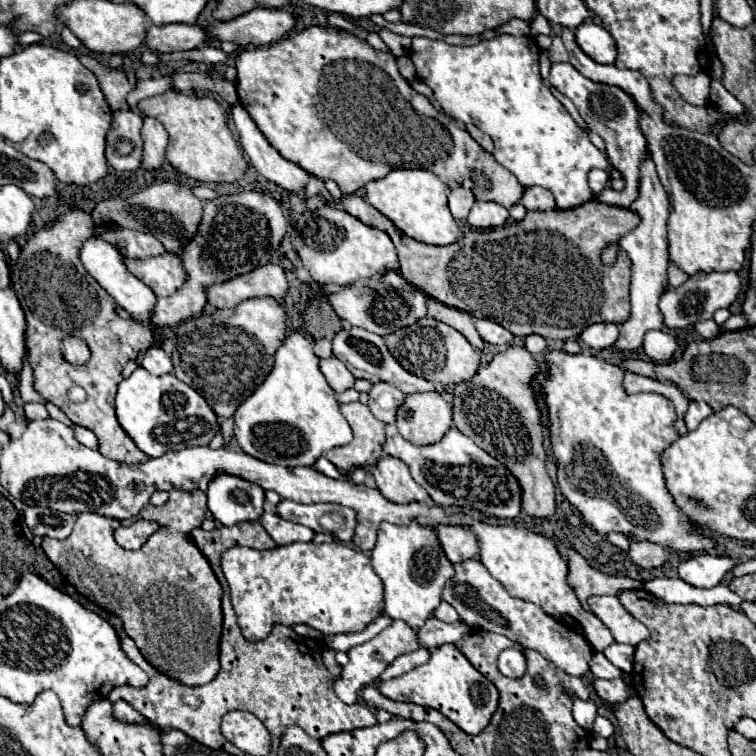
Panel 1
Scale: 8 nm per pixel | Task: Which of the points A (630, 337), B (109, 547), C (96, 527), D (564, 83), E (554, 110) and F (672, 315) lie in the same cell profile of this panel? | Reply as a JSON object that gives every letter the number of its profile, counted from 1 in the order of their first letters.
{"A":1,"B":2,"C":2,"D":3,"E":4,"F":5}

